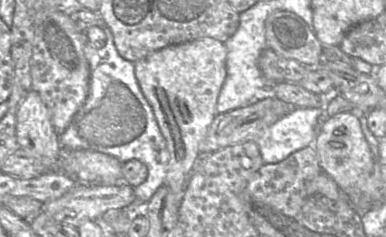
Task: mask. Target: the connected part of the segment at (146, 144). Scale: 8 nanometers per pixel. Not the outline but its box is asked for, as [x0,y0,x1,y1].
[58,32,169,209]

